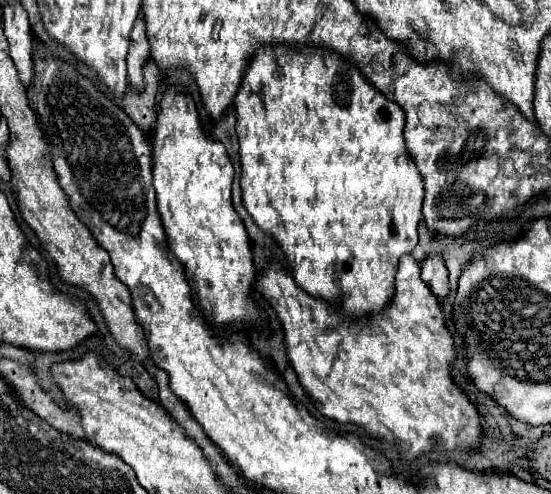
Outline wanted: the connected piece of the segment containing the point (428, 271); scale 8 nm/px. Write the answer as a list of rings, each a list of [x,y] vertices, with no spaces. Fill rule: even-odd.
[[[439,255],[427,257],[421,265],[421,277],[425,279],[427,287],[437,295],[439,301],[449,297],[449,273],[445,261]]]

